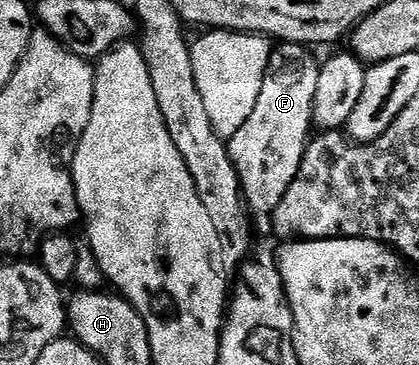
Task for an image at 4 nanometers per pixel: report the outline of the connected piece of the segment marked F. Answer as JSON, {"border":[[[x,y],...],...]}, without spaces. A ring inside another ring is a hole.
{"border":[[[280,44],[271,54],[271,59],[267,63],[266,73],[263,75],[261,93],[258,94],[257,104],[254,105],[253,111],[255,112],[255,119],[249,119],[245,121],[245,125],[241,129],[237,129],[237,133],[230,143],[230,156],[234,160],[236,173],[239,175],[239,187],[242,191],[242,198],[245,200],[245,207],[252,216],[263,215],[266,216],[268,213],[273,212],[277,209],[277,205],[281,205],[281,197],[285,197],[285,193],[289,189],[289,185],[295,179],[295,175],[299,171],[299,161],[303,157],[303,152],[306,151],[308,145],[309,134],[307,130],[312,130],[313,120],[311,117],[313,97],[317,91],[317,77],[319,76],[320,62],[307,51],[302,44]],[[259,127],[279,127],[279,131],[259,131]]]}

